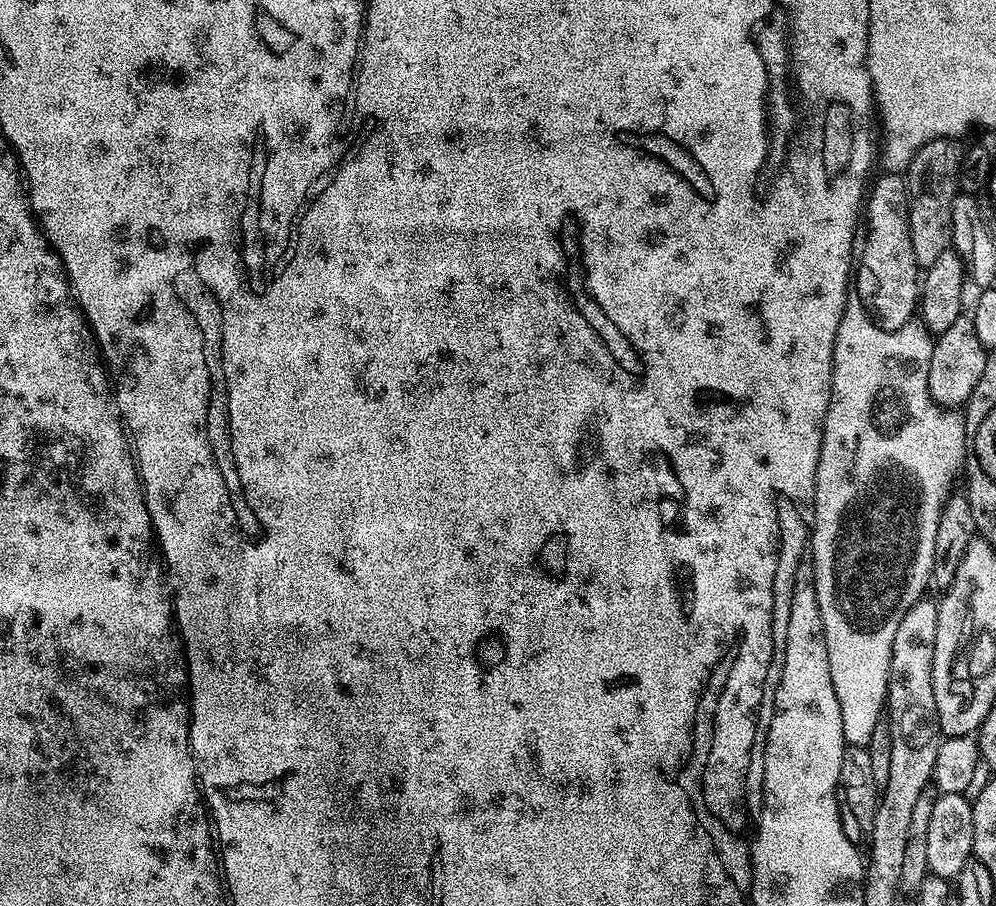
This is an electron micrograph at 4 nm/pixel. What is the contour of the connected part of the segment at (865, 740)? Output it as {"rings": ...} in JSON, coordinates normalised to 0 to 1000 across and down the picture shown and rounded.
{"rings":[[[858,329],[852,330],[847,340],[845,355],[841,355],[841,369],[837,377],[835,434],[833,435],[833,448],[829,453],[827,462],[827,478],[819,520],[819,572],[815,575],[813,584],[813,617],[829,704],[829,726],[833,731],[833,748],[837,753],[837,766],[841,766],[841,784],[845,784],[847,819],[848,822],[857,826],[868,825],[873,819],[878,801],[881,801],[889,785],[898,700],[902,700],[902,690],[906,687],[906,682],[910,682],[910,675],[926,661],[931,655],[928,652],[933,652],[936,626],[940,619],[938,598],[942,594],[942,578],[945,570],[948,568],[948,558],[952,555],[954,544],[957,542],[955,541],[956,533],[959,532],[960,524],[963,521],[965,524],[969,515],[970,496],[974,490],[972,479],[968,475],[969,460],[955,449],[942,446],[935,437],[931,415],[934,408],[937,379],[937,368],[933,366],[932,361],[920,351],[897,366],[886,364],[868,347]]]}

